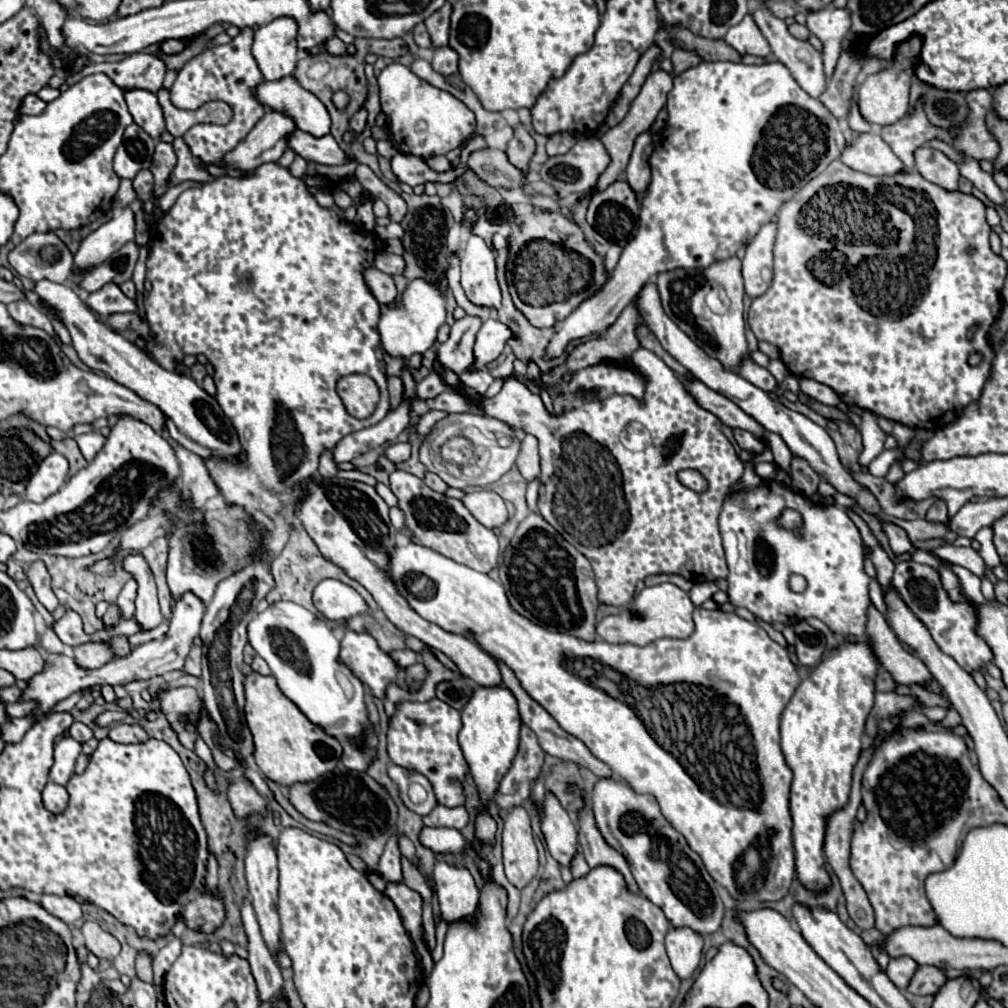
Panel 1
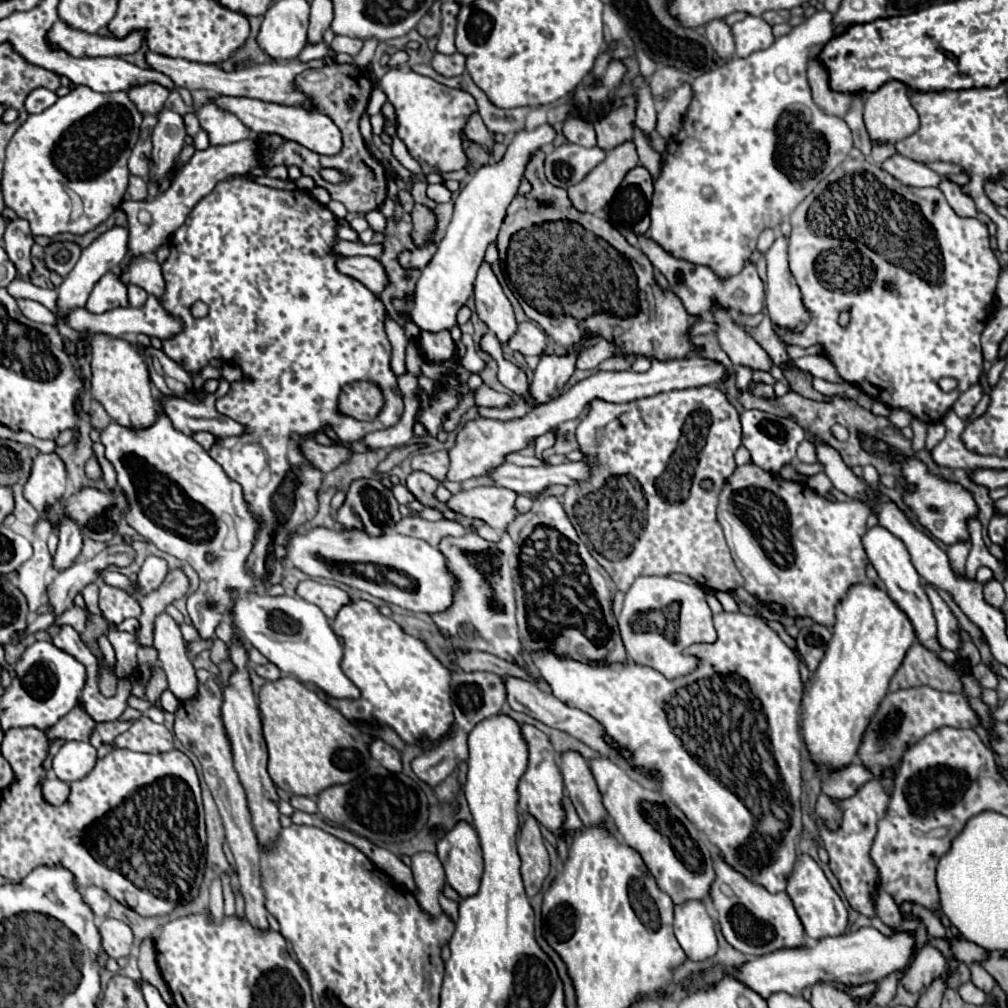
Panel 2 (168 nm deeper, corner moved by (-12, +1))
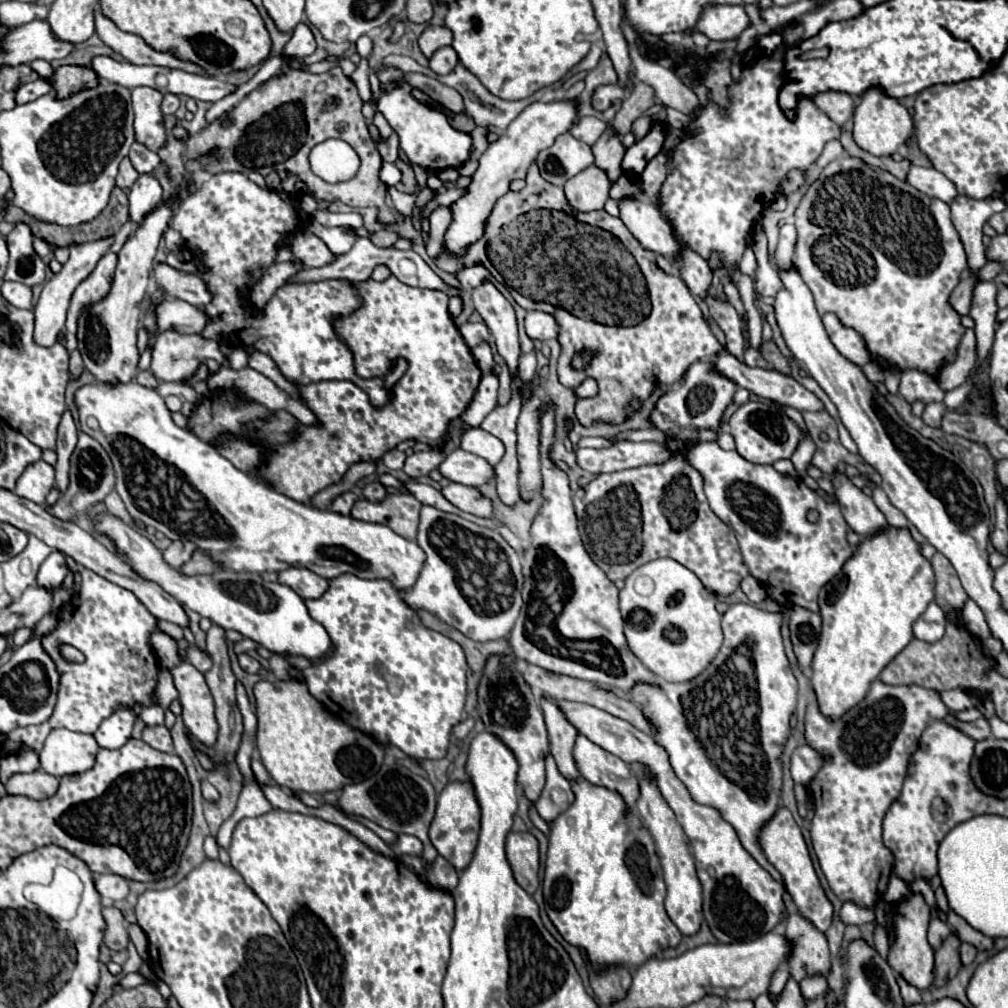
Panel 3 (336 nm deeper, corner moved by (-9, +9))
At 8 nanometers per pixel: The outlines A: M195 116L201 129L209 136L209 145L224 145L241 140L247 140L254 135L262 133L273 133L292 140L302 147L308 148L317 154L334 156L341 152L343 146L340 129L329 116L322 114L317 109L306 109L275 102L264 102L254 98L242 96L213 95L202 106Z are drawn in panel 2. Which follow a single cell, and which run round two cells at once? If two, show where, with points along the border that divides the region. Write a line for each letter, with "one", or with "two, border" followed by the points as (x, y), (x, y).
A: two, border (211, 98), (219, 107), (233, 113), (254, 134)

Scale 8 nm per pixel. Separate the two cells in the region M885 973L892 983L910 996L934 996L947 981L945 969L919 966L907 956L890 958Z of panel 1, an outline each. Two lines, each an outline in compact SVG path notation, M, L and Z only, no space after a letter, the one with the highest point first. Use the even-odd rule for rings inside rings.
M907 956L890 958L889 962L888 969L885 971L887 977L892 980L892 983L894 983L898 989L905 992L910 978L917 972L919 965L916 964L914 959Z
M919 966L910 978L905 993L910 996L934 996L947 981L945 969L933 966Z

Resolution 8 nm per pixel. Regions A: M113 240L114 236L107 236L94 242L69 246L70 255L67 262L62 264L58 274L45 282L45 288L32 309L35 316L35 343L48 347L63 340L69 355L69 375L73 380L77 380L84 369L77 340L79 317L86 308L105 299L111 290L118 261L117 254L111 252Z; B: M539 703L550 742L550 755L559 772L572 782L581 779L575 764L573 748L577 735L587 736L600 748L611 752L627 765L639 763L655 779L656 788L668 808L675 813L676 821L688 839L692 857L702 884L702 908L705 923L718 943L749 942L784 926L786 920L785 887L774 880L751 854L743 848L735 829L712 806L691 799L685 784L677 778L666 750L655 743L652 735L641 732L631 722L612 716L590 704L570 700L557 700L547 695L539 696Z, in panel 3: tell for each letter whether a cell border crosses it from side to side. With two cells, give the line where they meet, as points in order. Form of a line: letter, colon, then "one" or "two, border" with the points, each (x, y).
A: two, border (110, 251), (72, 292), (66, 311), (62, 339)
B: two, border (554, 699), (553, 701), (558, 709), (579, 733)

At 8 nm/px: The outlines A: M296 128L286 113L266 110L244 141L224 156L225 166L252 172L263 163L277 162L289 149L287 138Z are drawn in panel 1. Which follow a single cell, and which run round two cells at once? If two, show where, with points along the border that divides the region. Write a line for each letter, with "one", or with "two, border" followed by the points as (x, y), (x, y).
A: one

